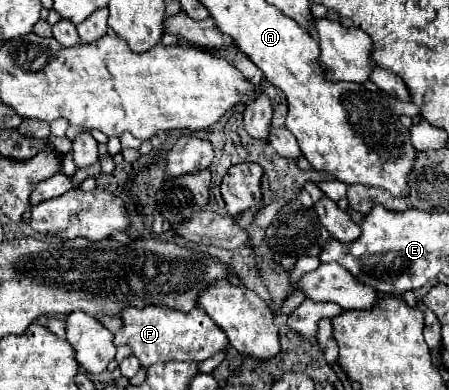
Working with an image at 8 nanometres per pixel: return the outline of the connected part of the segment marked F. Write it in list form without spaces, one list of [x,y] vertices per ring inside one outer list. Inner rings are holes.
[[[148,305],[148,307],[130,307],[120,313],[122,327],[114,335],[114,345],[128,345],[132,353],[140,359],[142,367],[150,367],[158,361],[196,361],[202,363],[214,353],[228,347],[226,333],[200,309],[184,313],[178,309],[170,309],[164,305]]]

